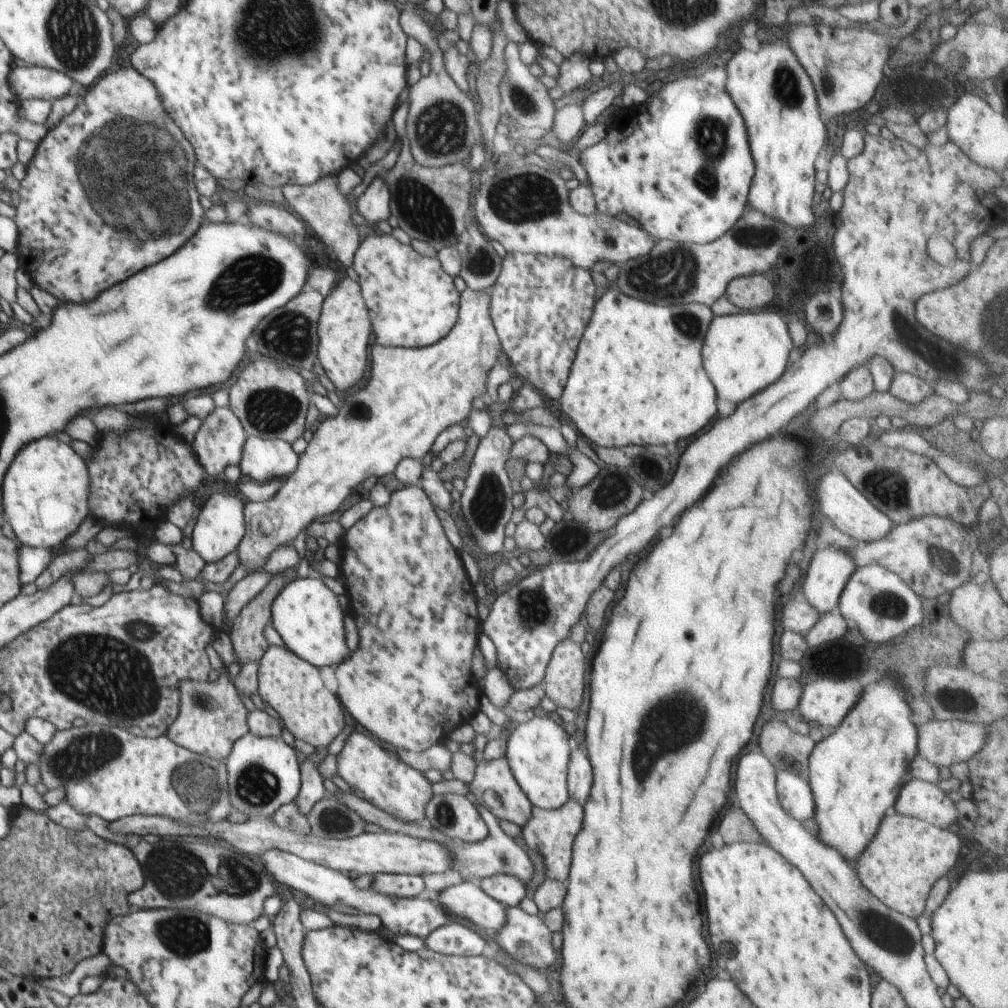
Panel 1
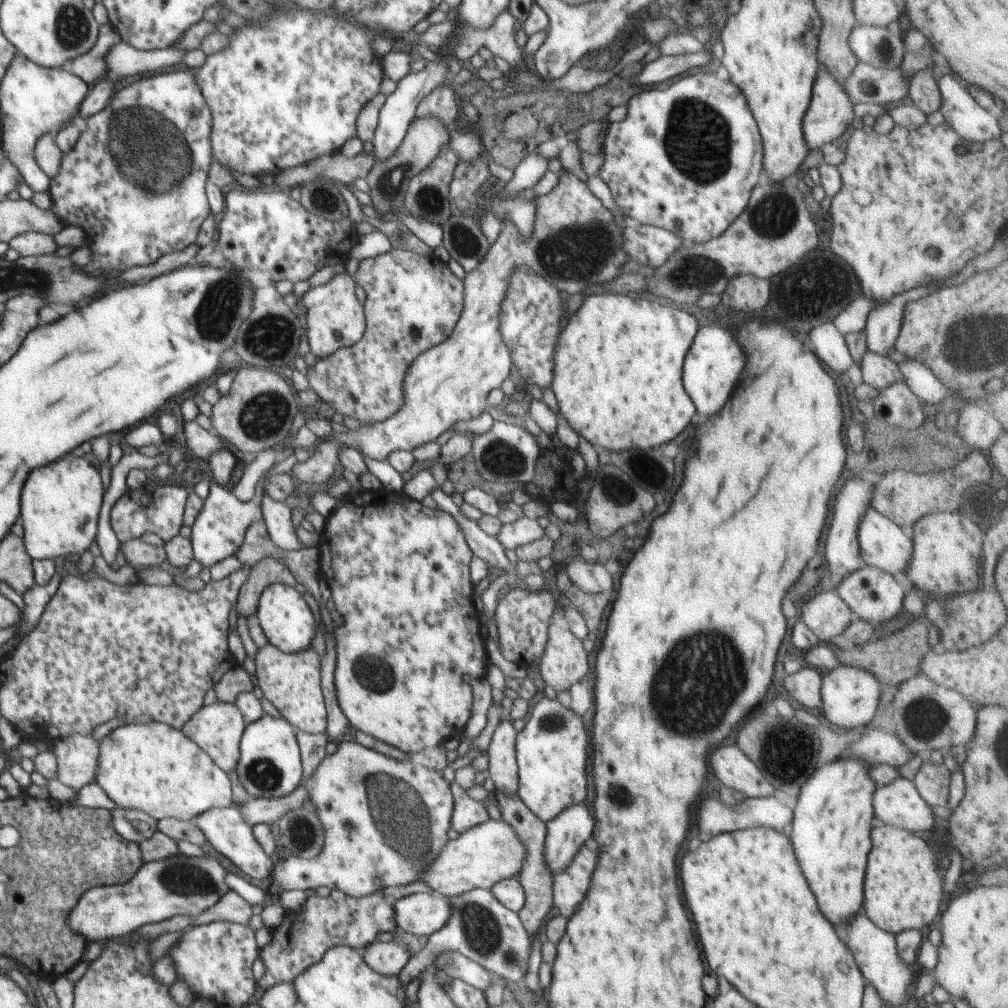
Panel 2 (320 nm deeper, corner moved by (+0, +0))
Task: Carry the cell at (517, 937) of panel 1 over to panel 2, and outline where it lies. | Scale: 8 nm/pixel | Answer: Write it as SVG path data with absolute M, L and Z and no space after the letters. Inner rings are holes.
M480 887L451 897L450 902L451 918L439 931L433 932L423 940L419 954L411 956L406 966L399 972L397 978L401 986L408 986L408 983L418 977L423 970L432 968L440 953L447 953L450 950L478 962L491 974L501 976L508 982L523 985L532 942L519 913L512 912L507 906L500 904L491 891Z

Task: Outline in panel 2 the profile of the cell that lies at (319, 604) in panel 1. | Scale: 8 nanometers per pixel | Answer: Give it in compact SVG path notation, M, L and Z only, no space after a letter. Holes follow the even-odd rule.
M272 583L260 595L254 618L262 627L268 642L285 653L303 651L315 637L315 616L298 590L290 585Z

